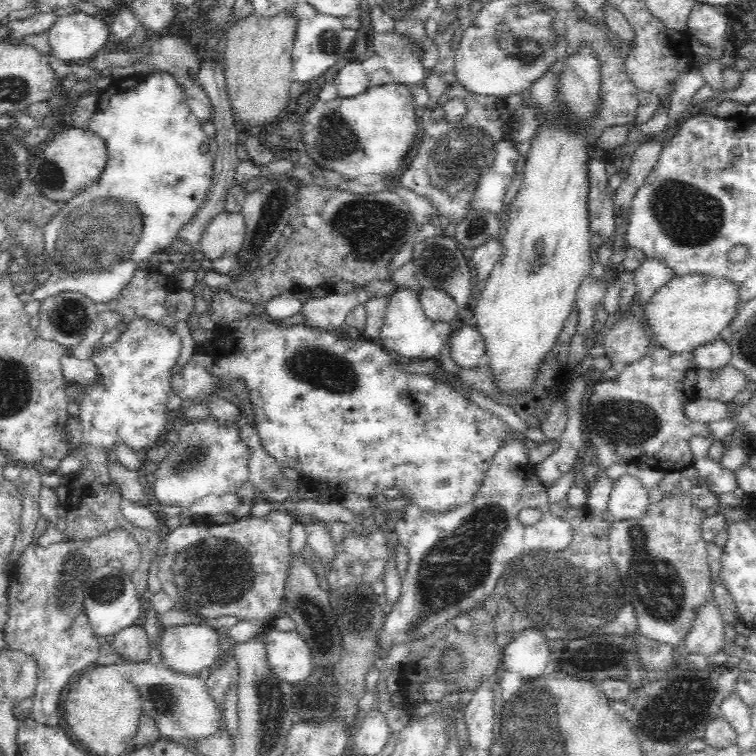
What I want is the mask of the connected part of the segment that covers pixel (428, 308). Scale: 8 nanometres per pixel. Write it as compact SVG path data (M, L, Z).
M423 290L419 302L428 320L432 322L448 323L458 316L459 307L454 300L440 290Z

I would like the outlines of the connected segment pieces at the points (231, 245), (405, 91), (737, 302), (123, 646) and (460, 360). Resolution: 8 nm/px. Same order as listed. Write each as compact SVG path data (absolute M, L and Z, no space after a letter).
M223 211L215 216L198 243L210 260L237 254L246 242L247 225L242 212Z
M359 60L349 62L339 70L334 83L338 97L328 102L318 100L302 122L302 142L307 156L314 160L319 171L337 171L348 180L368 174L398 173L418 136L416 112L419 111L410 87L396 82L370 86Z
M694 272L672 277L641 310L661 347L693 353L697 368L716 370L731 362L730 345L719 336L730 326L740 306L743 306L741 289L732 278Z
M140 623L117 632L111 645L119 659L128 666L149 663L150 643Z
M472 323L454 332L449 344L452 360L461 370L480 367L480 358L484 356L482 337L478 336Z

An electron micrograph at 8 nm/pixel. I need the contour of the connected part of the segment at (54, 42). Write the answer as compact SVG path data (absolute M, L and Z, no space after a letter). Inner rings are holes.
M68 12L62 15L49 28L49 44L52 54L67 64L83 64L97 55L97 52L106 44L110 29L100 17L79 12Z

